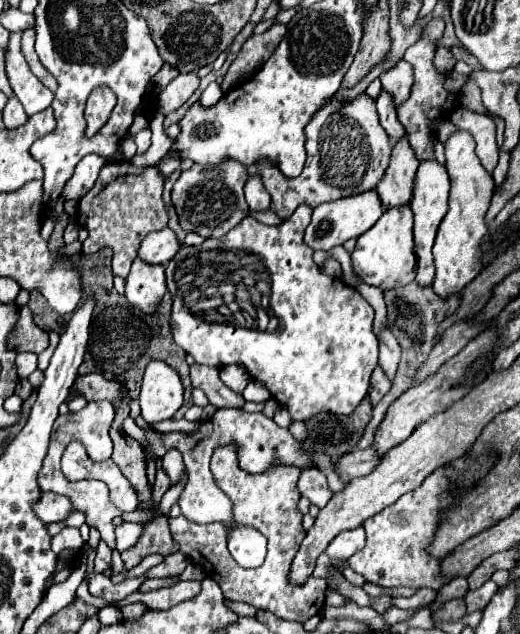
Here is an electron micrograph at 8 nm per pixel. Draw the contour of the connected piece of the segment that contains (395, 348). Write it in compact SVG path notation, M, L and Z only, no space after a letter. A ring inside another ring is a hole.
M384 327L378 333L378 343L380 343L380 367L384 369L384 373L392 381L398 361L400 361L400 345L388 327Z

